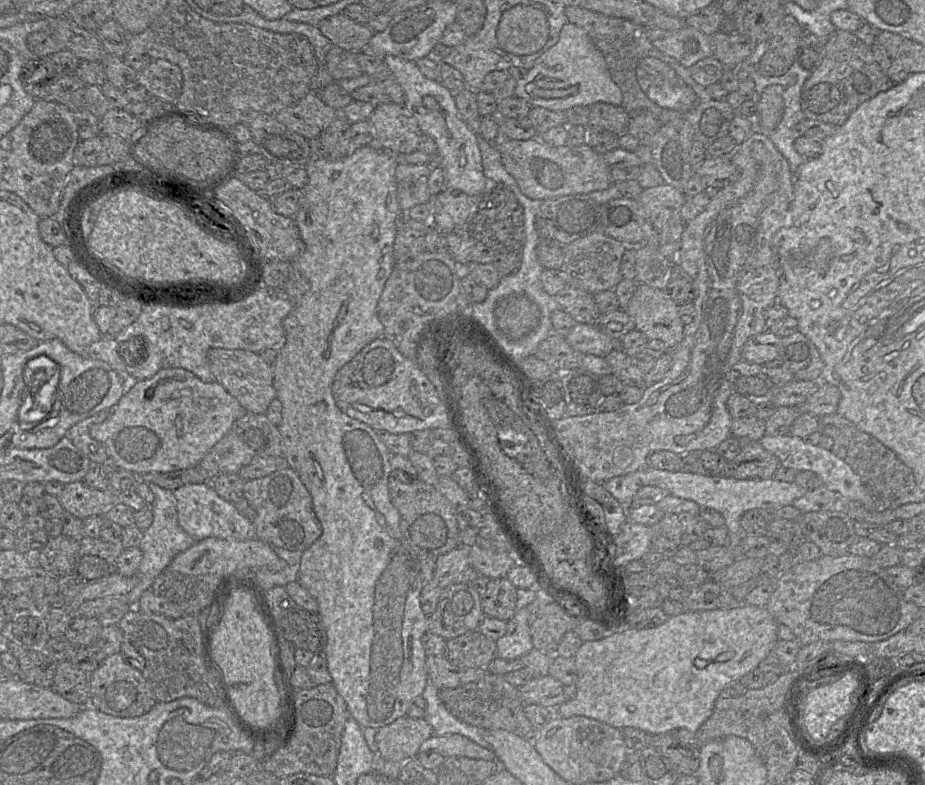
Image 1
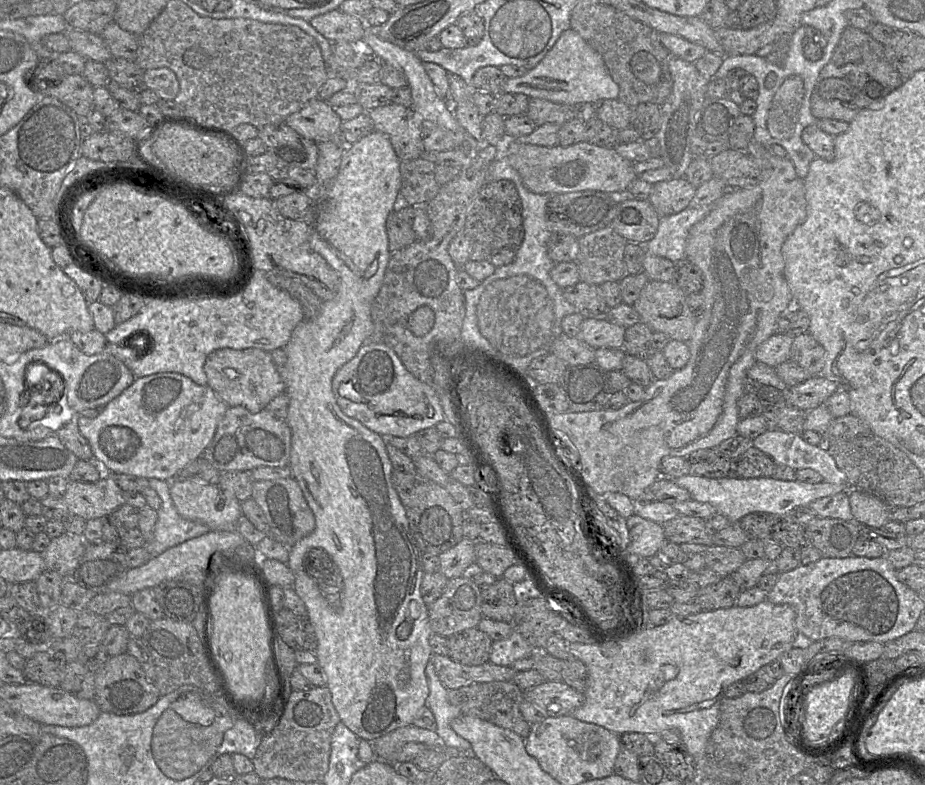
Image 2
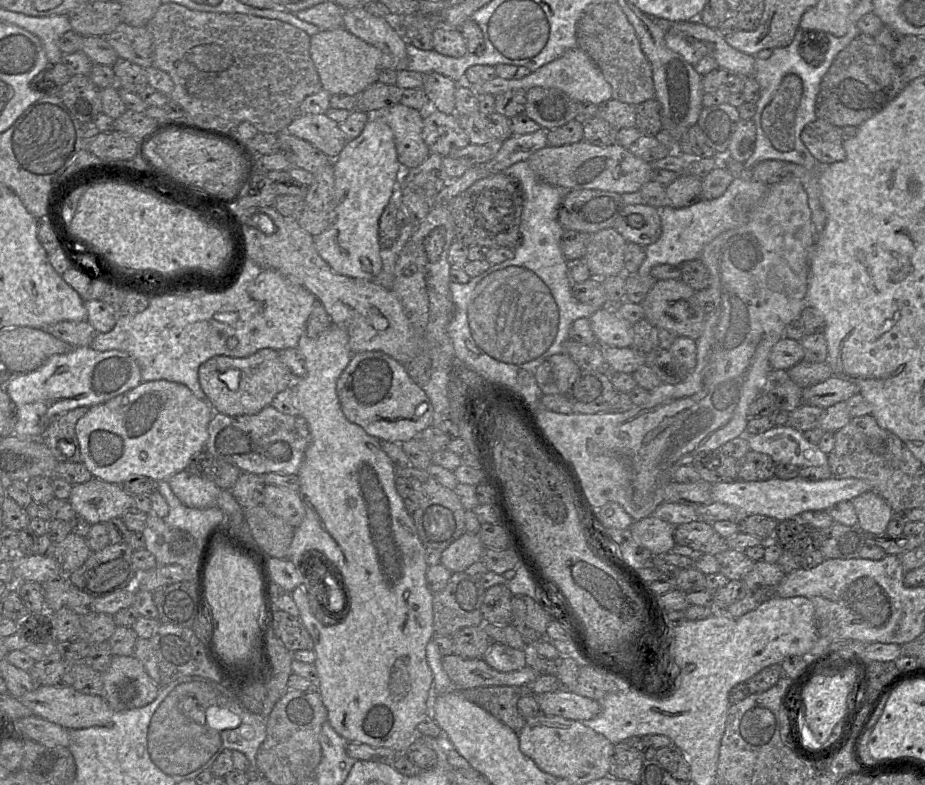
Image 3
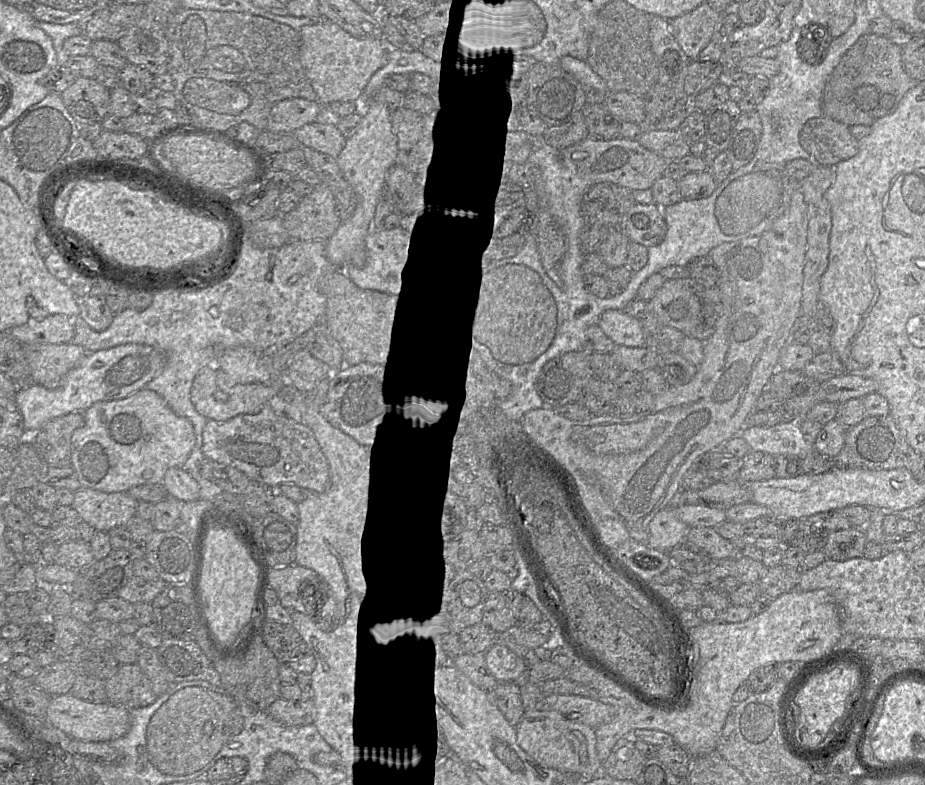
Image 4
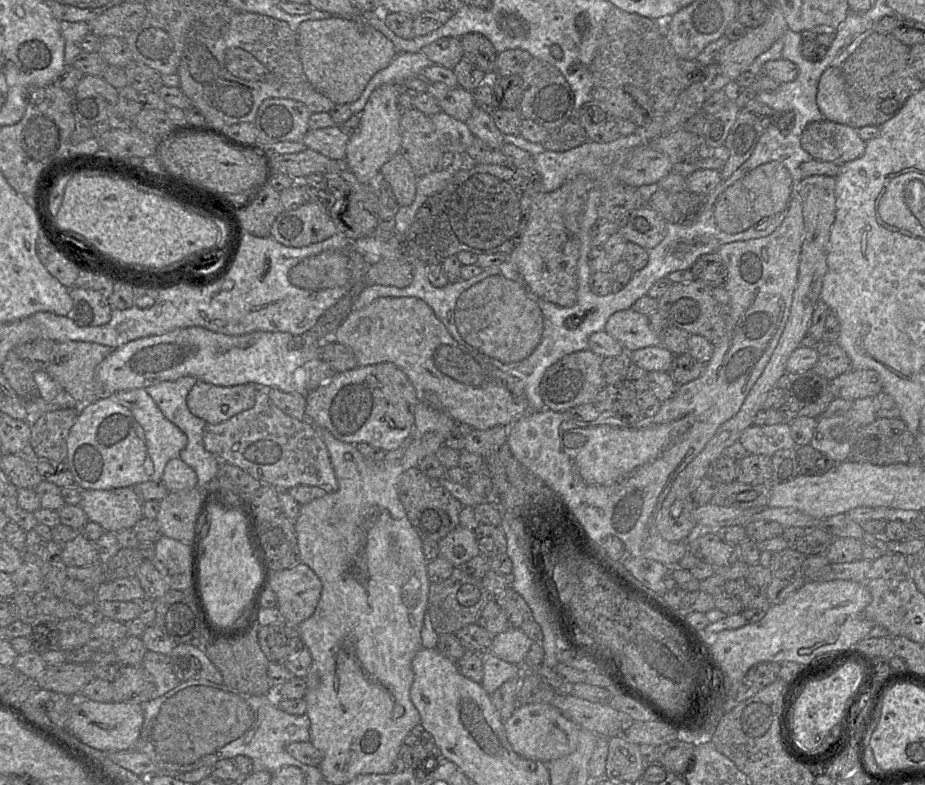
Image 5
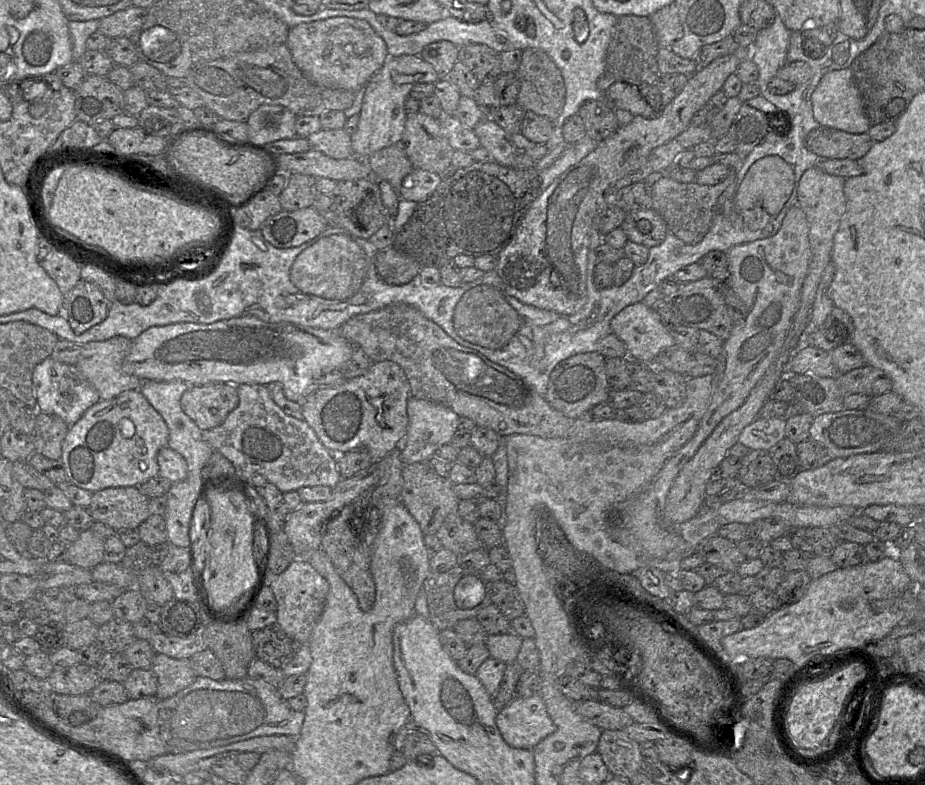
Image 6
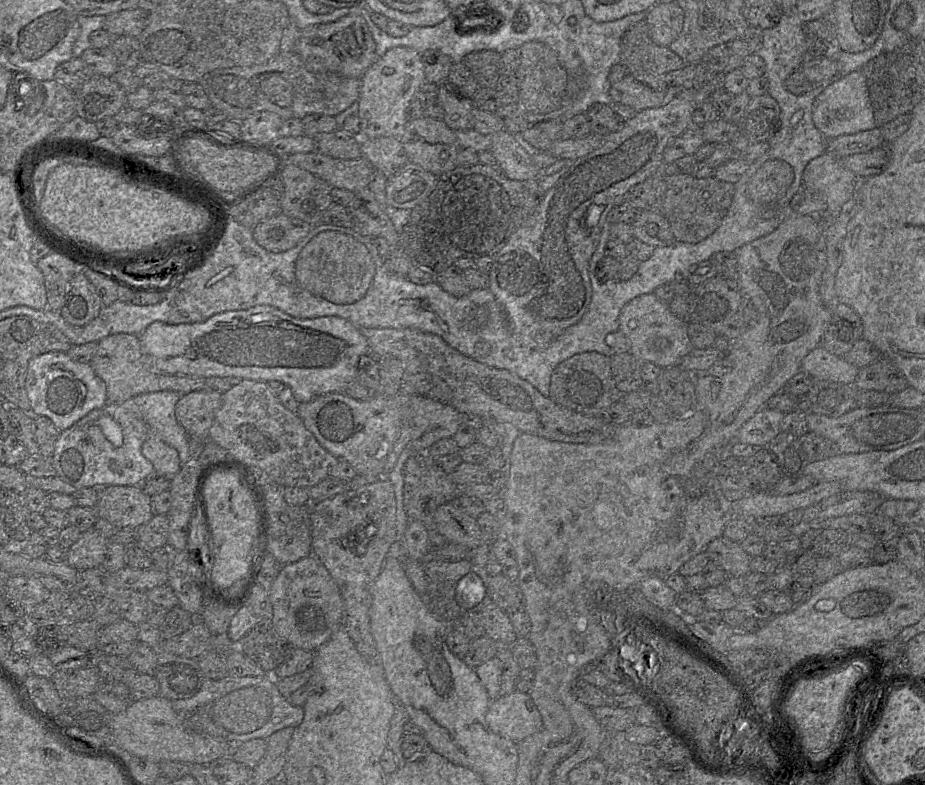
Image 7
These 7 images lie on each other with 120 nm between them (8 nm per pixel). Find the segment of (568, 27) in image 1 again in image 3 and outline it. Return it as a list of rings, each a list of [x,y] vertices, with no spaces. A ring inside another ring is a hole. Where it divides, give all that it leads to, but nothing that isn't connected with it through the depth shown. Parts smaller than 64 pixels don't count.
[[[574,47],[567,50],[557,59],[541,66],[537,70],[531,71],[528,75],[519,79],[505,79],[499,76],[485,81],[470,85],[478,94],[491,94],[493,96],[513,89],[529,90],[533,87],[557,88],[565,92],[569,97],[576,101],[588,101],[600,104],[612,99],[612,89],[605,79],[602,71],[590,56],[581,48]]]

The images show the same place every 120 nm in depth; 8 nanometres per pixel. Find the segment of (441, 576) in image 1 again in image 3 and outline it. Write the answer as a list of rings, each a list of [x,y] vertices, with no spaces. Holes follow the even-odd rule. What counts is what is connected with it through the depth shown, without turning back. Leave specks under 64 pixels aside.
[[[466,532],[442,551],[440,563],[452,573],[464,572],[481,560],[484,549],[478,535]]]

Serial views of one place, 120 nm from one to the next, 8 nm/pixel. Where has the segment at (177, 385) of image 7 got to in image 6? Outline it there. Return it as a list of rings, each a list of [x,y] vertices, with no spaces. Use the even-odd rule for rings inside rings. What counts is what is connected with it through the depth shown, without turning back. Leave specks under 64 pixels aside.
[[[115,336],[105,341],[92,341],[82,345],[82,353],[75,367],[98,391],[100,400],[109,400],[127,390],[138,390],[143,381],[124,370],[124,361],[132,348],[133,340]]]

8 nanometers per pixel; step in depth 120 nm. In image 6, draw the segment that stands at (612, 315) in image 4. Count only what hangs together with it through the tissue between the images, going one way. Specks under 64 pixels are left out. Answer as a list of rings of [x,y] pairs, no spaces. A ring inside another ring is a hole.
[[[637,302],[622,309],[611,320],[611,332],[625,344],[632,360],[653,364],[662,352],[676,346],[671,329],[662,322],[656,309]]]

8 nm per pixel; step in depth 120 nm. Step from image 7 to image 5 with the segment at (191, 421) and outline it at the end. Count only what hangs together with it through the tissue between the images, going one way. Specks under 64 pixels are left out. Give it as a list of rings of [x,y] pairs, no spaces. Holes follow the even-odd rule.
[[[197,381],[187,395],[187,406],[207,424],[219,424],[255,405],[257,386],[241,384],[231,387]]]

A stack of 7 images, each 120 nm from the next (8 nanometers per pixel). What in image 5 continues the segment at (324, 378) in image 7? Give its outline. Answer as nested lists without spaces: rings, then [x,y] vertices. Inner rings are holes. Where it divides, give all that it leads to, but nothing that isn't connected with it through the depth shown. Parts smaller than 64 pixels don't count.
[[[198,326],[177,328],[161,335],[148,336],[130,341],[125,345],[112,350],[112,352],[97,367],[97,377],[105,391],[110,393],[131,389],[145,389],[160,382],[174,381],[184,376],[193,376],[198,381],[225,387],[241,384],[254,384],[257,387],[277,388],[287,393],[294,391],[305,391],[305,378],[303,377],[304,372],[301,371],[298,374],[298,368],[303,367],[303,365],[310,360],[320,358],[320,344],[322,342],[324,341],[317,341],[307,335],[293,335],[289,332],[255,331],[242,335],[226,335]]]

